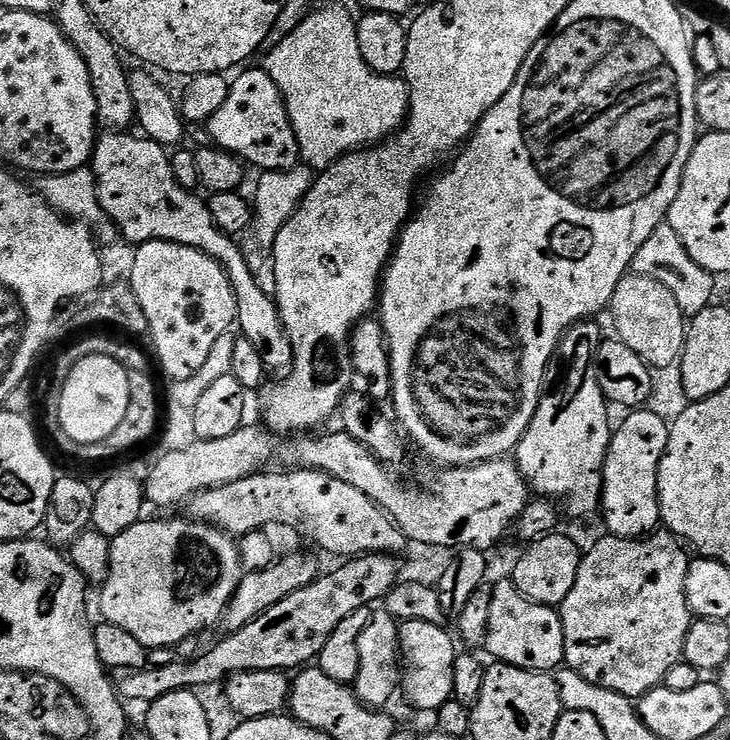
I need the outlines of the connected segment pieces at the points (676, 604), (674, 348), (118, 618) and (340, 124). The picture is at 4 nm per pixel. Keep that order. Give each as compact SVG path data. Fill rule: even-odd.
M660 530L655 534L649 534L635 540L622 540L611 534L605 535L605 537L605 540L598 541L589 552L587 549L583 553L578 578L574 582L574 590L570 590L570 594L566 594L564 601L558 605L562 630L564 631L564 664L578 674L582 674L582 678L586 678L598 686L606 686L606 690L614 690L623 696L639 698L652 689L661 687L666 674L670 674L670 666L681 663L684 655L686 634L694 619L686 602L686 570L690 563L690 556L687 556L689 553L686 551L685 545L667 530Z
M629 274L618 282L618 290L614 290L614 298L610 305L612 324L616 327L615 335L623 344L630 346L638 358L648 363L649 368L659 370L677 363L684 349L686 317L674 294L662 286L662 282L654 282L654 278L646 278Z
M183 518L184 520L147 520L141 519L139 523L123 530L122 533L112 538L110 546L110 570L108 577L104 579L100 592L100 612L105 621L114 626L122 626L122 630L134 634L134 638L138 638L138 642L142 642L142 646L149 650L155 648L172 648L175 644L180 644L183 640L191 638L195 632L200 632L203 628L212 628L221 623L224 619L224 611L228 609L228 603L232 601L232 596L238 590L240 581L246 575L243 562L240 560L240 545L233 537L222 529L214 527L212 524L202 524L198 520L191 518Z
M340 4L318 8L309 11L307 18L294 31L286 34L282 42L267 49L268 57L262 61L262 67L270 78L274 78L274 86L278 86L282 94L298 138L301 161L315 170L323 170L341 156L375 146L401 131L408 118L410 93L399 75L383 76L366 66L366 58L362 58L362 50L358 50L358 20L355 15L352 17Z

